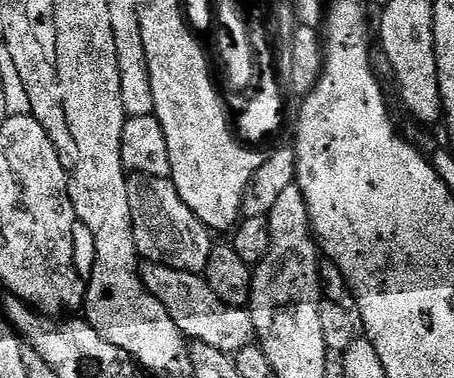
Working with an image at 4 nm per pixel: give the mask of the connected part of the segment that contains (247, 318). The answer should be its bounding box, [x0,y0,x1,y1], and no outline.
[139,264,254,356]

